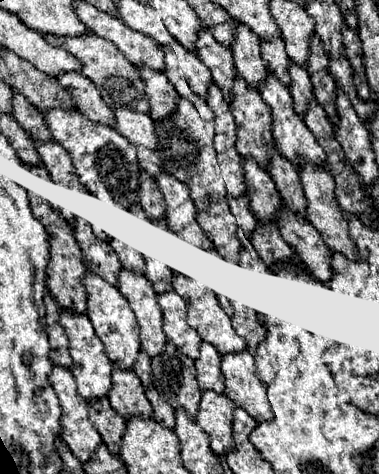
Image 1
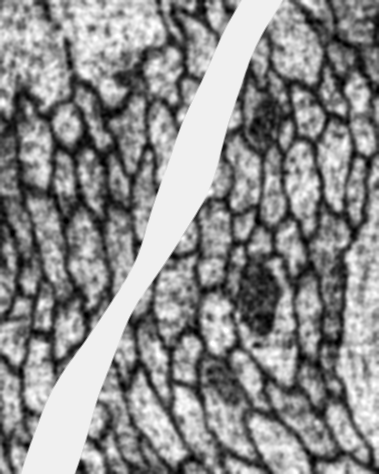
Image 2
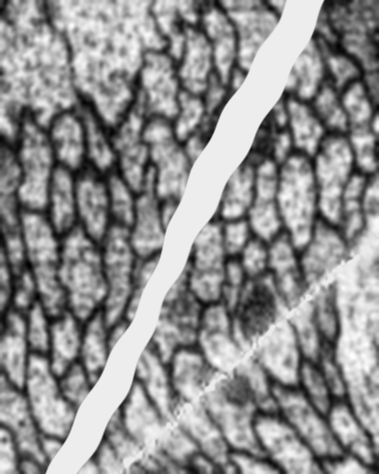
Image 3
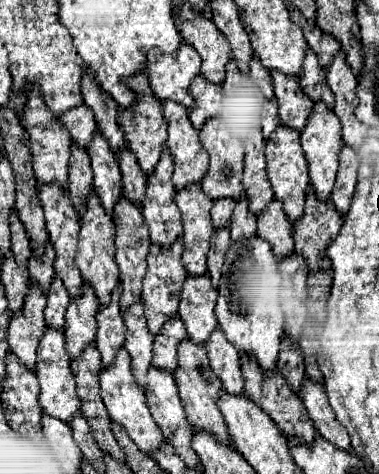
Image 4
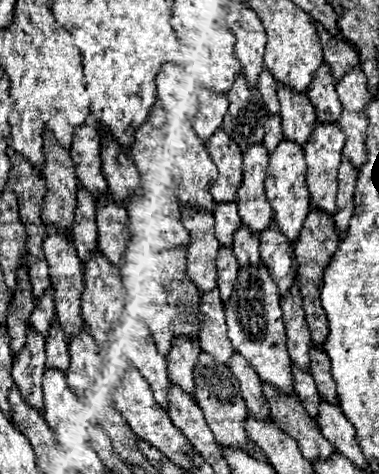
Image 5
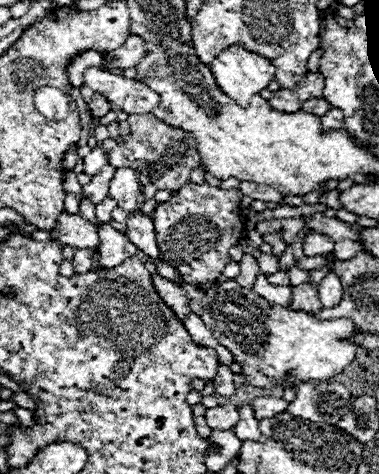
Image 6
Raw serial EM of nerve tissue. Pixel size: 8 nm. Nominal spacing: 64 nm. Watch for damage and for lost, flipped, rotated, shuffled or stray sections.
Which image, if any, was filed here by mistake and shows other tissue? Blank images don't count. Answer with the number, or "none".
6

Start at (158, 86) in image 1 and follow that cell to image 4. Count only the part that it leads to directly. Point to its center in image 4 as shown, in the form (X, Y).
(165, 359)

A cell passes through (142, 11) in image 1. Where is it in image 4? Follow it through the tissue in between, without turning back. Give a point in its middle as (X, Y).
(127, 404)

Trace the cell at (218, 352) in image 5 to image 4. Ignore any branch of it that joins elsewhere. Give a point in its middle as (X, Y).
(197, 308)

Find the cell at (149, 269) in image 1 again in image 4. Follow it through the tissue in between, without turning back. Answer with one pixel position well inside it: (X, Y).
(222, 212)

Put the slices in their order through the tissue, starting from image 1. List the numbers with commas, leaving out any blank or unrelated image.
1, 5, 3, 2, 4

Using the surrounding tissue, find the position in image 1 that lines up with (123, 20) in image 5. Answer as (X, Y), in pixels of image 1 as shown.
(311, 433)

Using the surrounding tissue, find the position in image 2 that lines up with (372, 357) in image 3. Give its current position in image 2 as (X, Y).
(374, 365)

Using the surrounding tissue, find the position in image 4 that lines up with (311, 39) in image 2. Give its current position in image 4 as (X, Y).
(296, 33)

